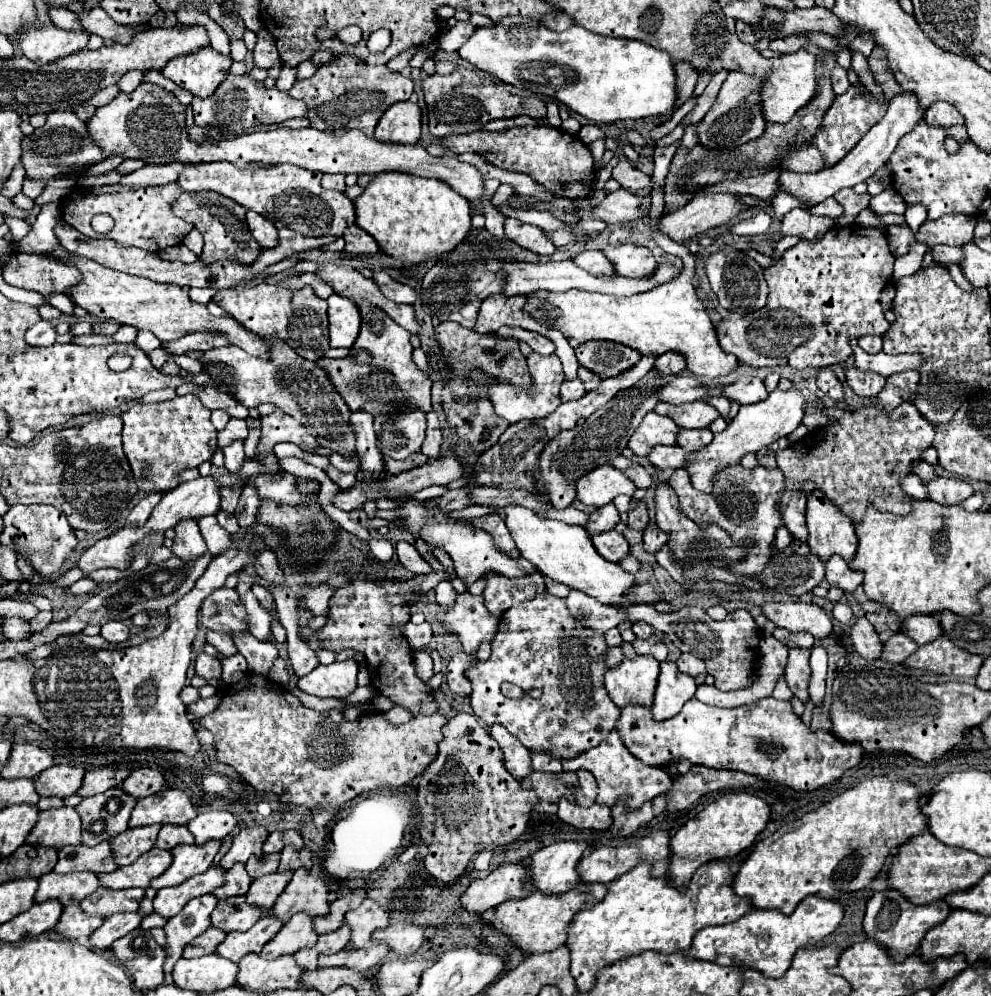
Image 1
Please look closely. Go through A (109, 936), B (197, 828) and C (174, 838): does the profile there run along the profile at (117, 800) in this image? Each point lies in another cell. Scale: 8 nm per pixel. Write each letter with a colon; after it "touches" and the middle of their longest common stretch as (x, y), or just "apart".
A: apart
B: apart
C: apart

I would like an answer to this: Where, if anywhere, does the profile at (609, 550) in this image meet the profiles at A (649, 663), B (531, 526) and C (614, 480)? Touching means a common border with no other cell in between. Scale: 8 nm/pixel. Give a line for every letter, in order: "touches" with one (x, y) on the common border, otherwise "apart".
A: apart
B: touches (599, 552)
C: apart

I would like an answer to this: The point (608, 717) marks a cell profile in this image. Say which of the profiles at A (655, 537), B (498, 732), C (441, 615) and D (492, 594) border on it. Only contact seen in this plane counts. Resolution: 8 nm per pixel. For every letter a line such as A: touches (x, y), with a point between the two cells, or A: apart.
A: apart
B: touches (511, 734)
C: touches (497, 629)
D: touches (521, 602)

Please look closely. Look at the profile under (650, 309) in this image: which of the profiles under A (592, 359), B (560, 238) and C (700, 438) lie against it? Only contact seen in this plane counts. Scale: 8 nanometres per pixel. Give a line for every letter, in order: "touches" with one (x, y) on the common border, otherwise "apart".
A: touches (614, 342)
B: apart
C: apart

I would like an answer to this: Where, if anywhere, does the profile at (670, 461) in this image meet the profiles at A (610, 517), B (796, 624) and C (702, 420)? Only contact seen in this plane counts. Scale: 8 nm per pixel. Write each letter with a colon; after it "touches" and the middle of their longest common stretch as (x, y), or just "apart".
A: apart
B: apart
C: apart

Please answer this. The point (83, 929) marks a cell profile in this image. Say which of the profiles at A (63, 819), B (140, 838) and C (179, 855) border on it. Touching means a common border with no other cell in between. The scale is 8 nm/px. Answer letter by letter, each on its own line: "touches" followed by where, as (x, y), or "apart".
A: apart
B: apart
C: apart

